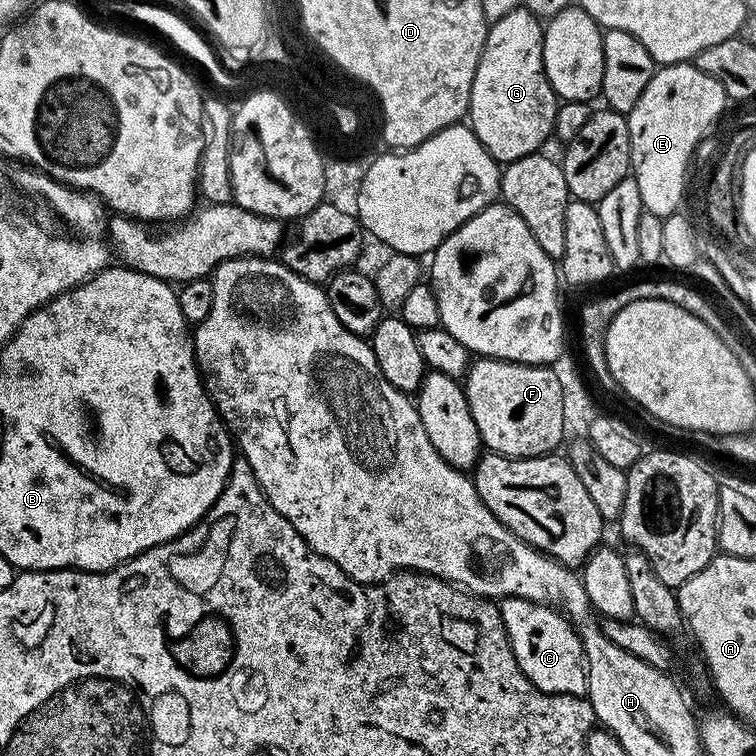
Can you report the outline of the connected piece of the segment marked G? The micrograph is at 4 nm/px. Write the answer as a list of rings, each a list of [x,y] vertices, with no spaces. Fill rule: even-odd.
[[[519,7],[510,10],[506,18],[491,21],[488,37],[474,74],[474,86],[468,103],[468,116],[472,132],[482,142],[484,149],[497,162],[517,160],[532,152],[541,151],[548,136],[553,135],[552,127],[558,107],[558,97],[544,73],[542,50],[544,49],[544,24],[541,17],[535,16],[529,8]]]

